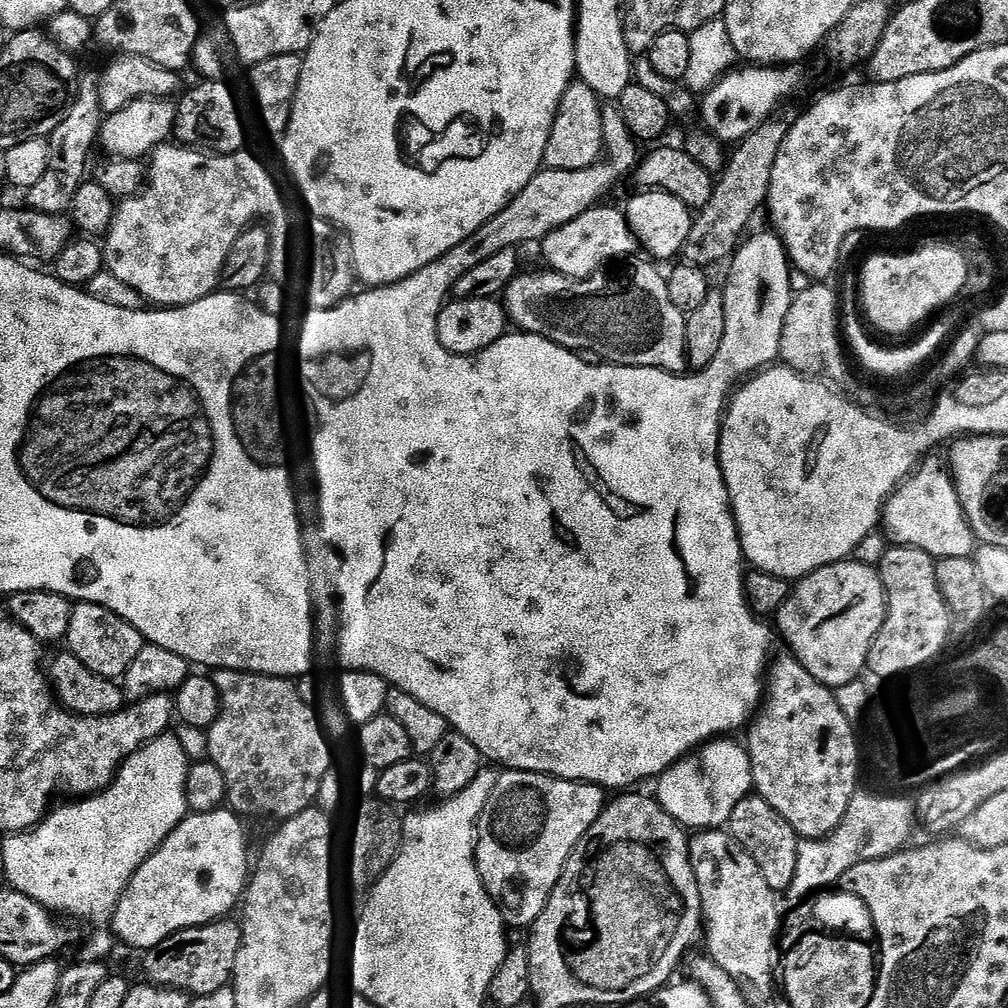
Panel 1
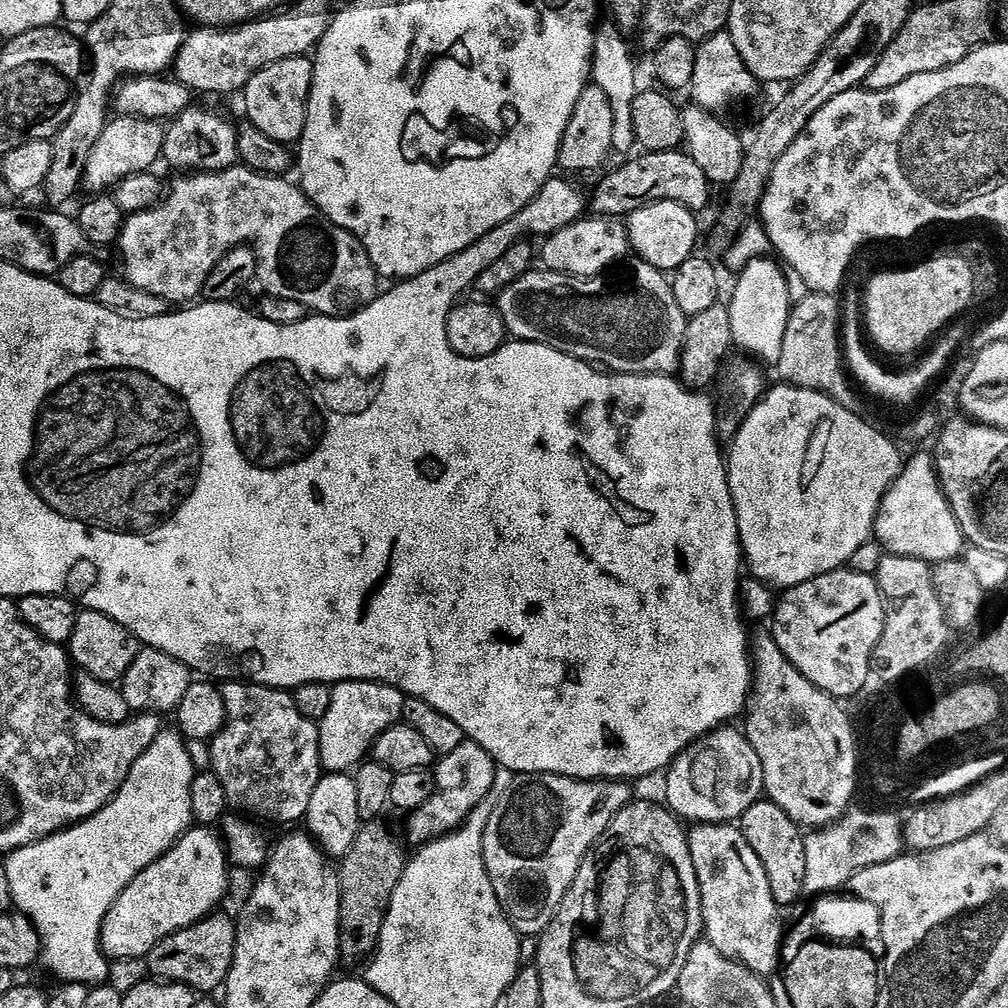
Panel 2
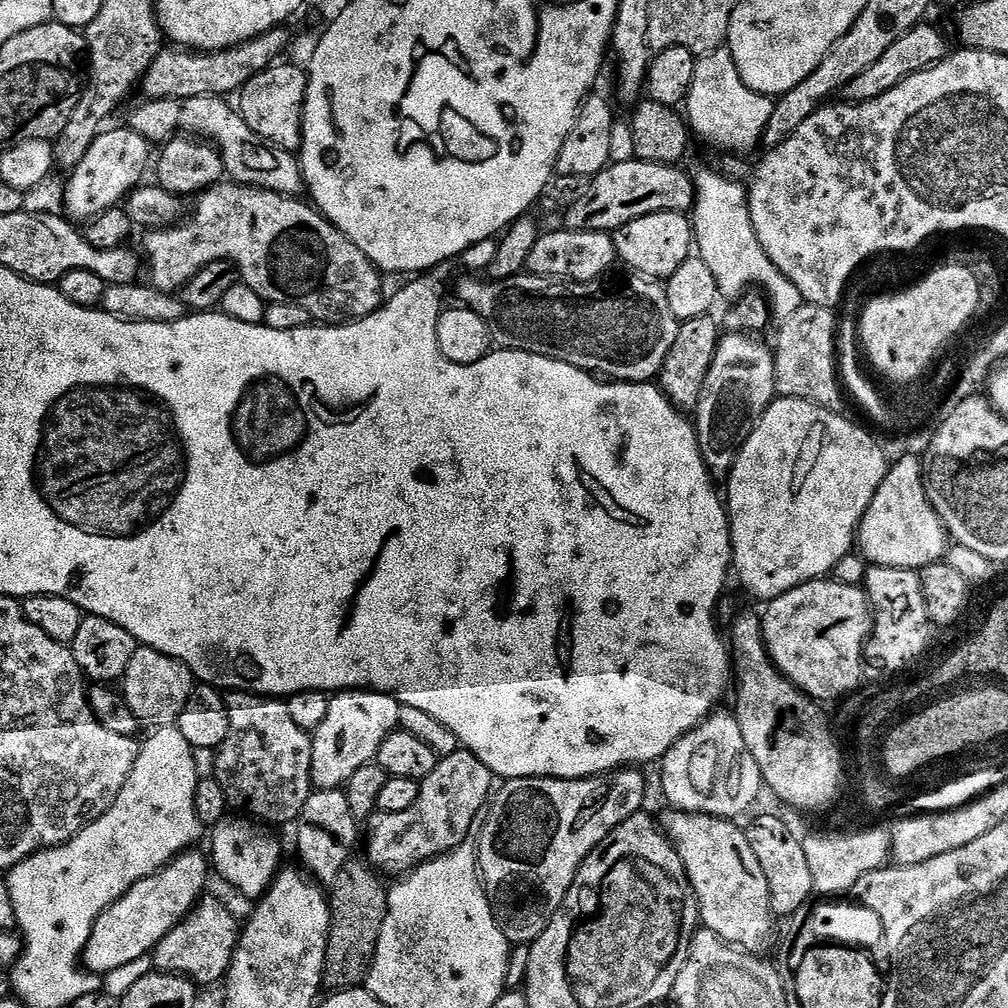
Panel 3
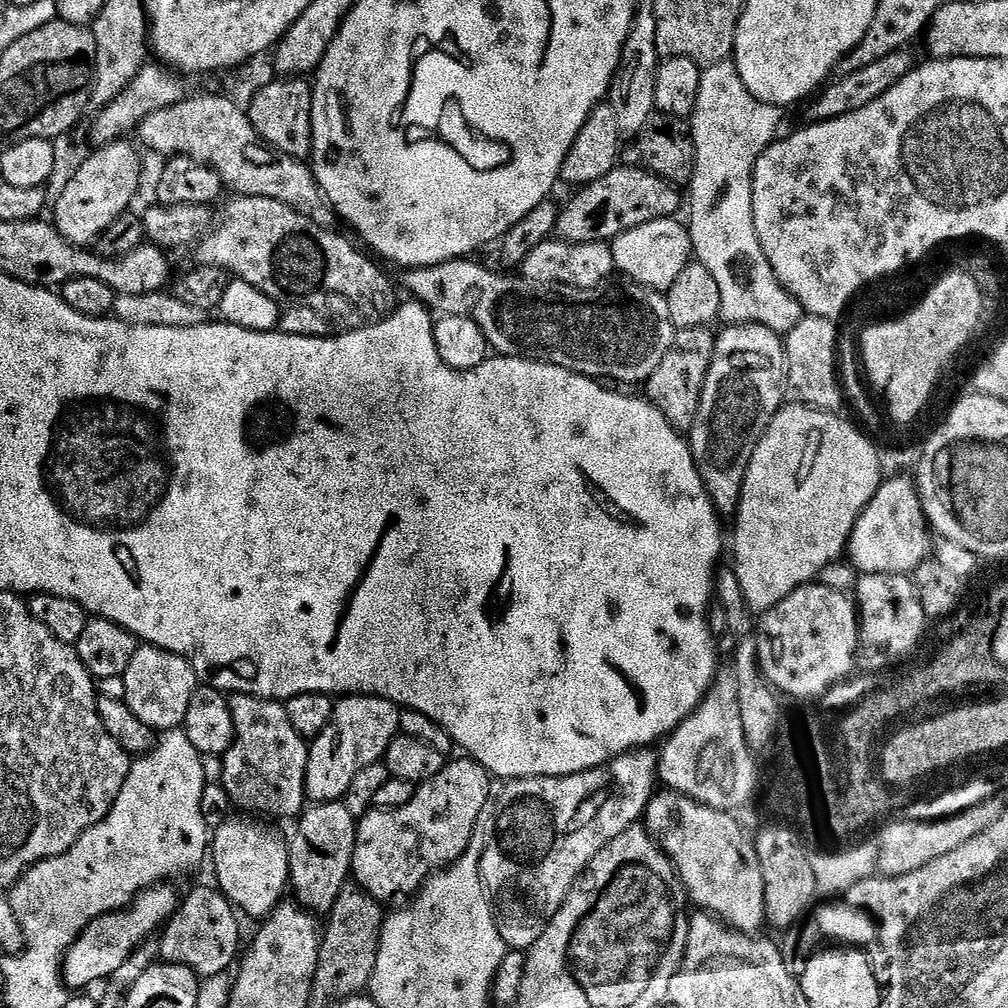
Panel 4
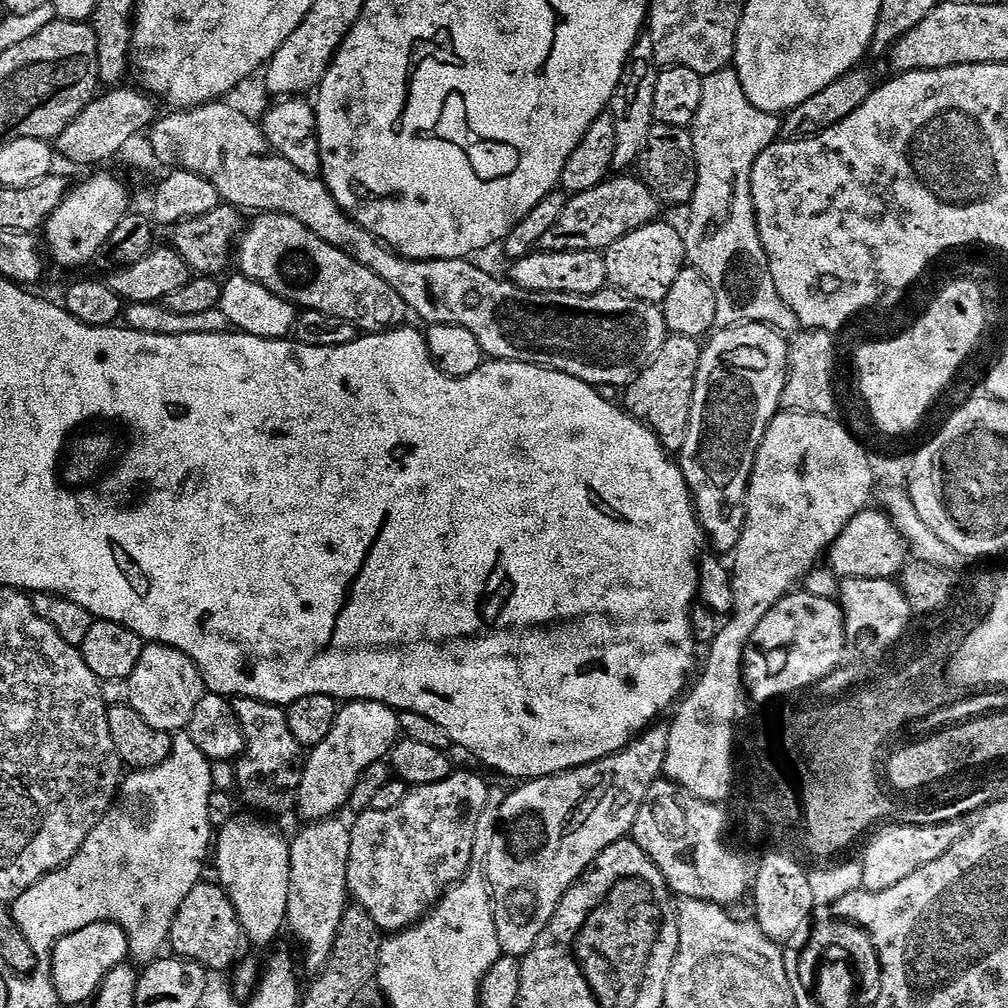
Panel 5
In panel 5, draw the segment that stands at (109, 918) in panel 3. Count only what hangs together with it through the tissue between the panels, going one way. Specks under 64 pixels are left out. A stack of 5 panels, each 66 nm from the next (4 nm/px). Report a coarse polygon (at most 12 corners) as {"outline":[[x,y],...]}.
{"outline":[[98,922],[50,957],[61,1005],[84,1003],[128,959],[128,935]]}

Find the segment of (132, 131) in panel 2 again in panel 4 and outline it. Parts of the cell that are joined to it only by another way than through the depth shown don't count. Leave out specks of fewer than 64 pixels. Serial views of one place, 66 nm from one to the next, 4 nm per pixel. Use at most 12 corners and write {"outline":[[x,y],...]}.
{"outline":[[97,147],[56,200],[71,244],[96,240],[133,206],[140,156]]}

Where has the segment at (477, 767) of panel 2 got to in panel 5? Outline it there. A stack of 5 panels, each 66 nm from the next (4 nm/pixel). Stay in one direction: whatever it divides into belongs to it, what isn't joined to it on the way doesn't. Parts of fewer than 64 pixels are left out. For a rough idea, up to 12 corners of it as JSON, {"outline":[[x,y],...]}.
{"outline":[[453,771],[350,831],[348,894],[385,934],[468,875],[488,784]]}

